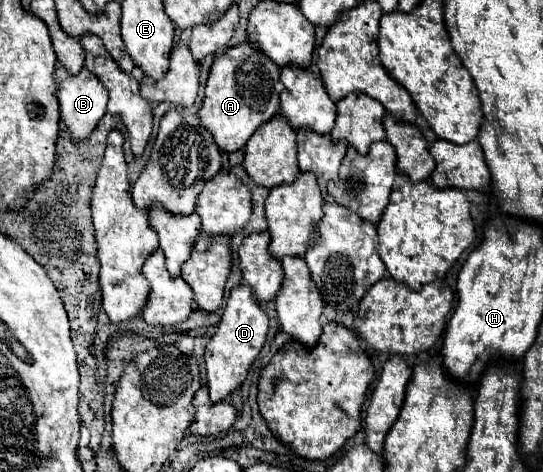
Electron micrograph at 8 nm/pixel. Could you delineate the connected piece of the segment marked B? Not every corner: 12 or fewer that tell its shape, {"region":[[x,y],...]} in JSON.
{"region":[[57,65],[61,127],[75,141],[107,113],[107,89]]}

